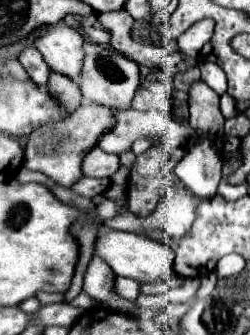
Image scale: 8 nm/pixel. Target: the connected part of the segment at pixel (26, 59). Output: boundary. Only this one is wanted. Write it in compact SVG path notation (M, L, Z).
M25 48L21 54L19 54L19 62L23 64L23 68L27 70L27 74L31 76L33 82L37 84L47 84L49 80L49 66L45 64L45 60L41 60L41 54L37 52L37 48Z

